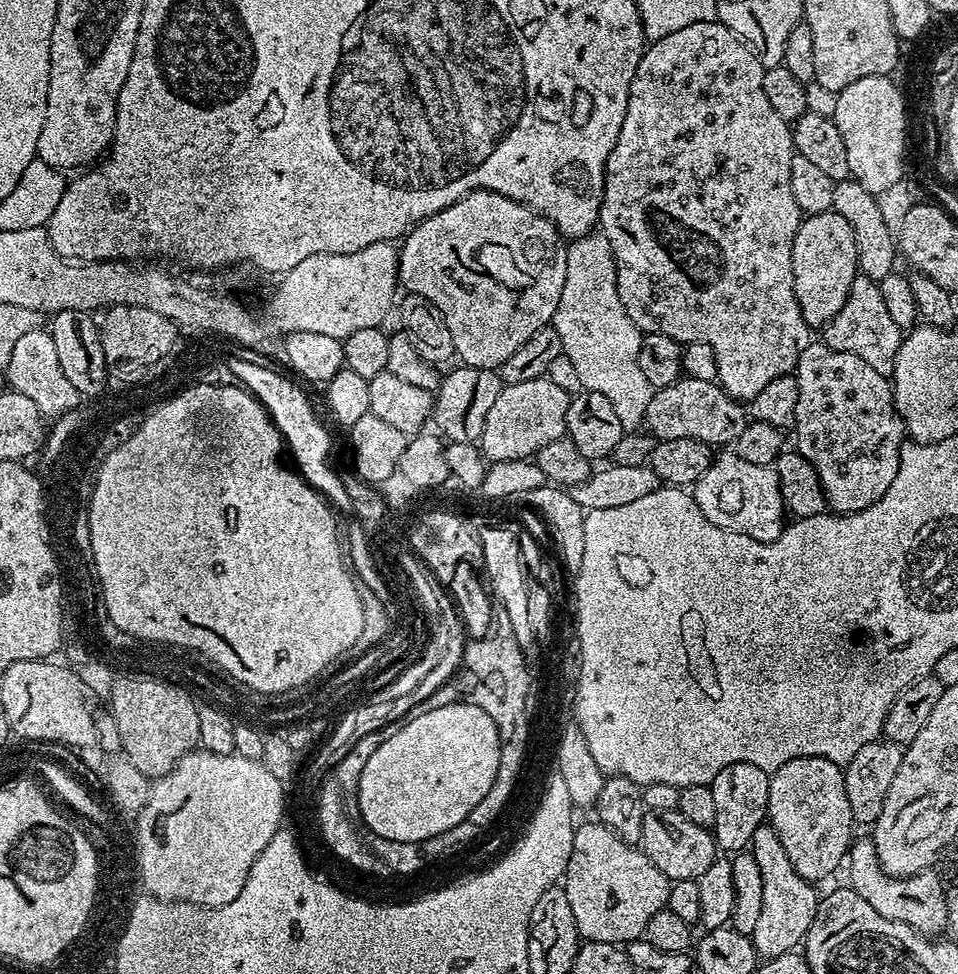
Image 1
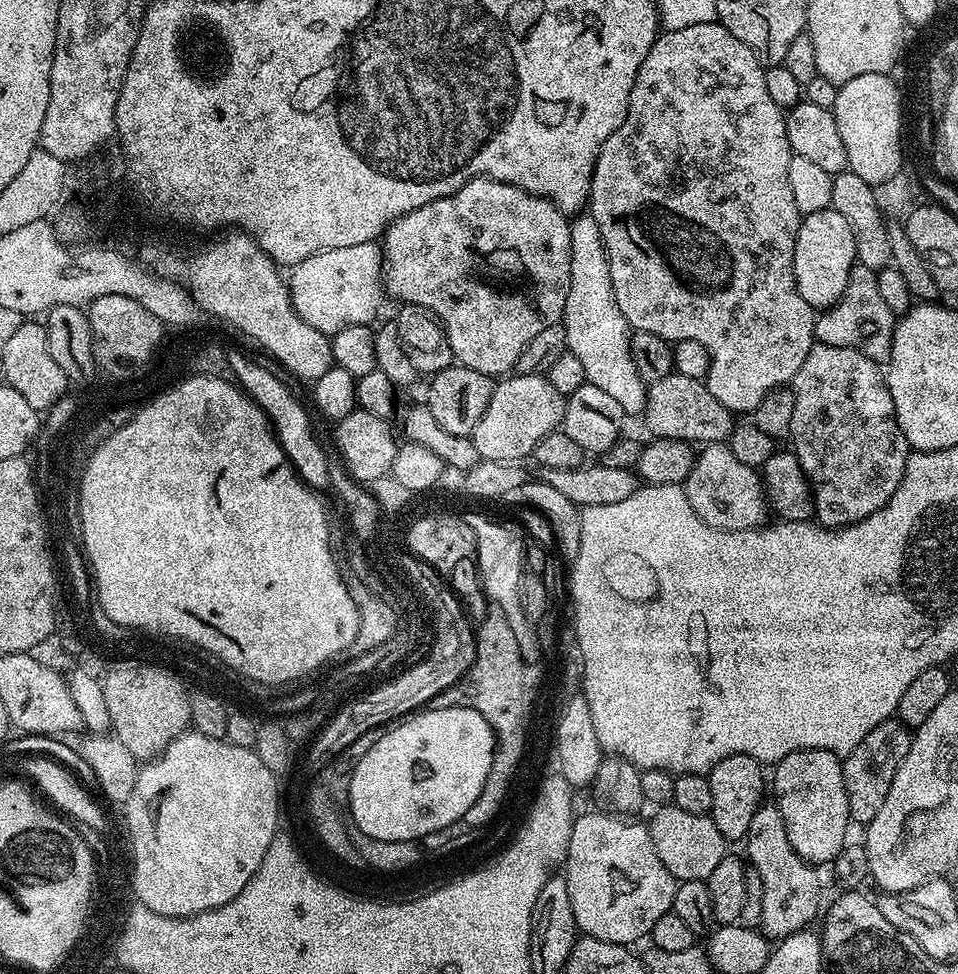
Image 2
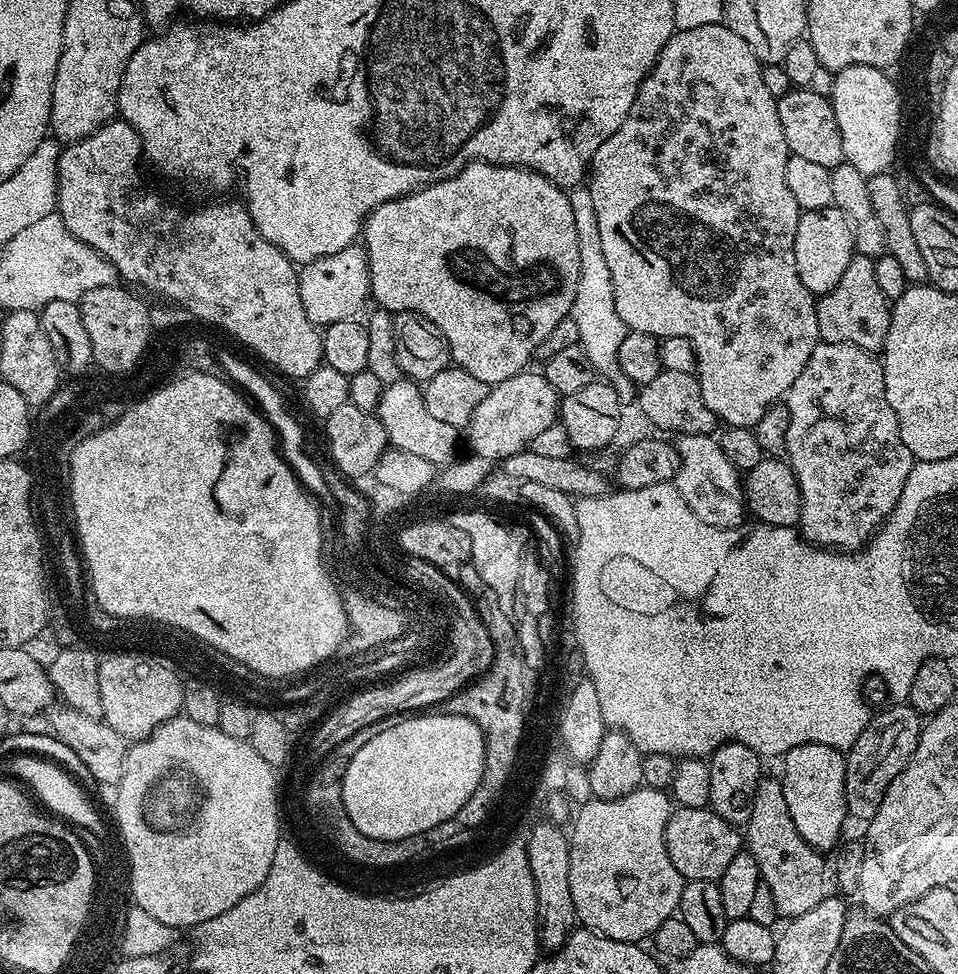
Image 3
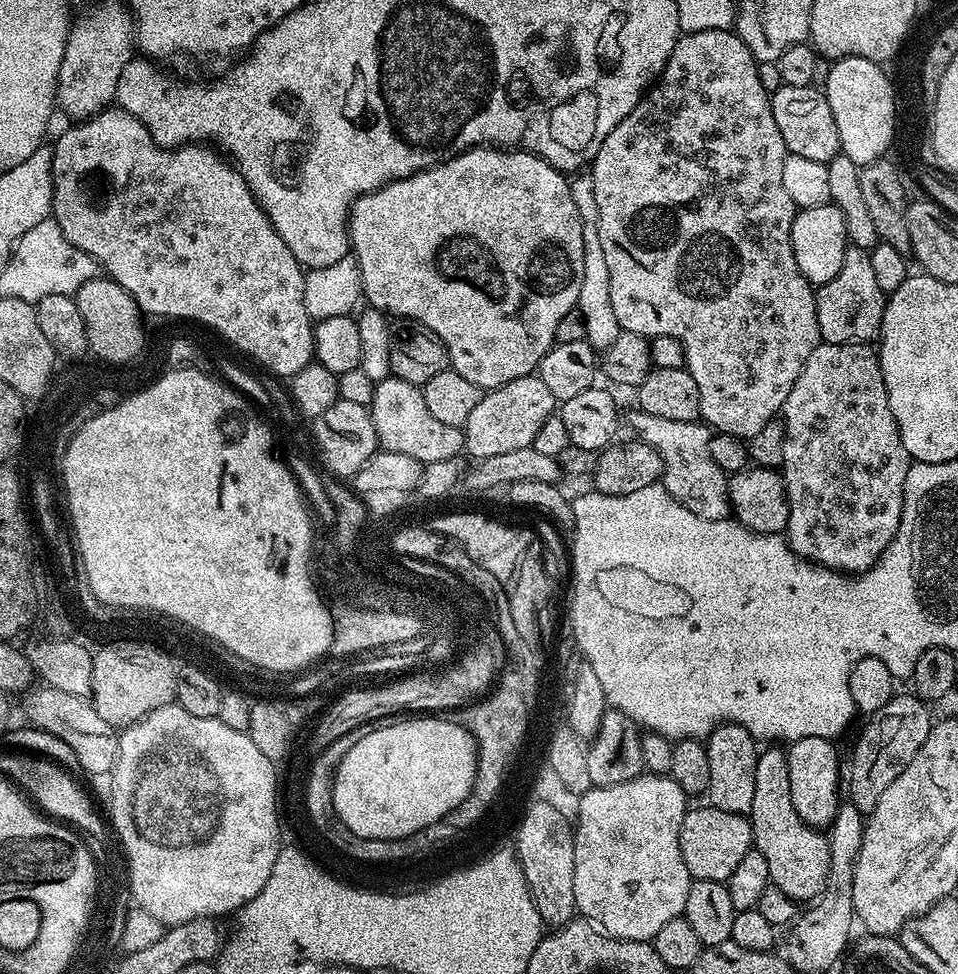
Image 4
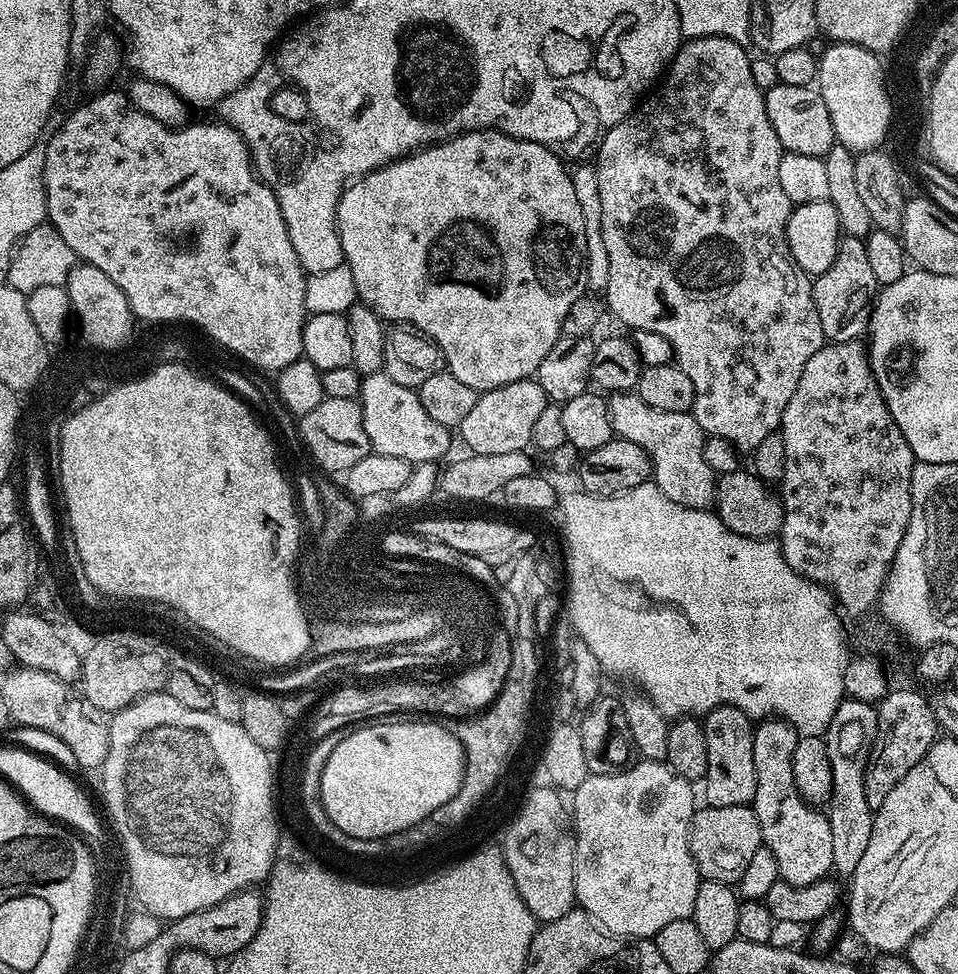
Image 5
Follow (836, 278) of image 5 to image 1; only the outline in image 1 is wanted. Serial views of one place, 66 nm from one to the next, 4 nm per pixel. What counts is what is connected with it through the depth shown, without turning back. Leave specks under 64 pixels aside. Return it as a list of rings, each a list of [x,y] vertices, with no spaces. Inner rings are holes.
[[[856,275],[850,286],[850,294],[846,294],[846,302],[842,302],[842,310],[838,310],[831,322],[824,325],[822,335],[822,343],[830,346],[830,350],[858,354],[858,358],[862,358],[862,362],[866,362],[872,369],[878,370],[878,374],[891,377],[898,358],[902,329],[890,319],[877,281]]]

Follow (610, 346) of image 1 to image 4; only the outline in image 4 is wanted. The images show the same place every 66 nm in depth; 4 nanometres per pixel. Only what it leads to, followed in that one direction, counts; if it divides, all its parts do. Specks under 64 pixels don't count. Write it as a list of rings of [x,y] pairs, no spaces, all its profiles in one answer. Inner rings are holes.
[[[576,174],[570,180],[570,194],[574,198],[574,206],[578,206],[578,214],[582,218],[582,246],[584,261],[582,262],[582,290],[576,308],[582,314],[586,326],[586,339],[593,348],[603,350],[618,338],[622,326],[618,318],[614,318],[614,305],[610,303],[610,270],[606,266],[606,254],[602,250],[602,238],[598,238],[598,202],[594,198],[594,182],[591,175]]]

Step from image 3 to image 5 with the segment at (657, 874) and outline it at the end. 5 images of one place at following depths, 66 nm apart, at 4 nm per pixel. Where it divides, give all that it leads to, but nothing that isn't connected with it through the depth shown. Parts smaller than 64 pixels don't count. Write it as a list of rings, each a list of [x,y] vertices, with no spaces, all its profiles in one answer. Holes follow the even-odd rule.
[[[641,759],[622,772],[588,775],[584,782],[571,793],[570,808],[574,813],[574,831],[576,834],[576,904],[583,908],[603,931],[621,938],[655,938],[662,926],[675,920],[687,920],[694,910],[694,897],[702,879],[698,866],[690,850],[690,826],[692,815],[696,813],[698,801],[692,793],[693,785],[682,778],[667,762]]]

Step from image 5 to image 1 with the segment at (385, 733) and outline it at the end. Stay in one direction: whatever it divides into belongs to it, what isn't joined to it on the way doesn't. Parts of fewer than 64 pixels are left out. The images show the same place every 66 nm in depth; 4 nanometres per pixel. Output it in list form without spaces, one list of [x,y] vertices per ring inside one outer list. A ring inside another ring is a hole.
[[[457,702],[439,707],[430,714],[419,715],[412,722],[403,722],[398,734],[391,735],[378,750],[374,750],[362,768],[361,780],[357,784],[359,819],[364,819],[373,837],[382,834],[384,839],[390,836],[418,838],[420,832],[452,828],[453,822],[458,824],[471,817],[474,806],[490,794],[490,786],[494,786],[498,774],[499,761],[500,732],[486,710]]]

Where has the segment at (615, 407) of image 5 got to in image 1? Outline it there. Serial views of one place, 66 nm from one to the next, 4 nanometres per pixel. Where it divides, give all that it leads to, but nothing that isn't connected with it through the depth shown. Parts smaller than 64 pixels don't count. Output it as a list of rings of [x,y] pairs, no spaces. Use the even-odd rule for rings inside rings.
[[[724,450],[713,459],[710,470],[698,478],[691,489],[694,507],[714,526],[734,534],[746,534],[758,542],[774,542],[784,533],[786,509],[775,467],[758,462],[746,462],[735,450]]]

